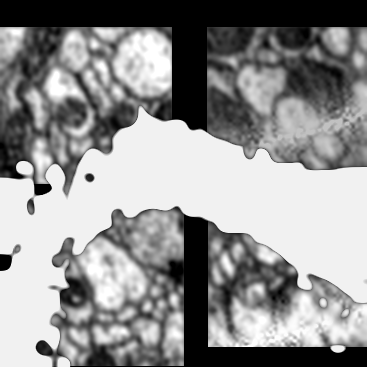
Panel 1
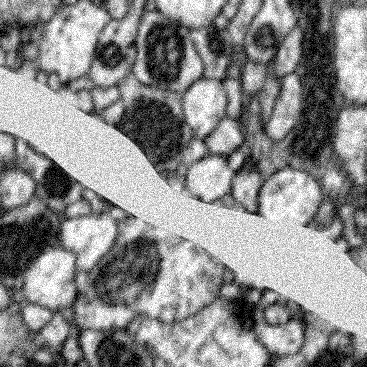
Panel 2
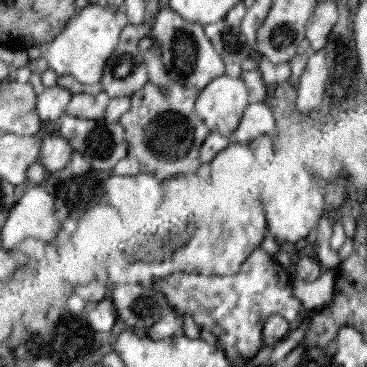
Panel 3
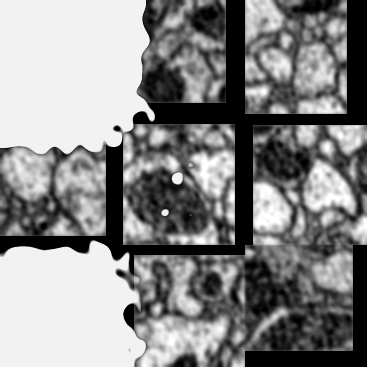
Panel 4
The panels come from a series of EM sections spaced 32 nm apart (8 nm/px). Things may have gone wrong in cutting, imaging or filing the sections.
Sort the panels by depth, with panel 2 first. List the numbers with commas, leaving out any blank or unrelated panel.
2, 1, 3, 4

